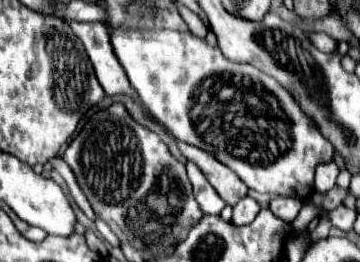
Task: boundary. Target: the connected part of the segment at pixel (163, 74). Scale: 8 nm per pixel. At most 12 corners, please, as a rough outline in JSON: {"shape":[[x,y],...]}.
{"shape":[[109,30],[143,106],[255,192],[309,200],[333,146],[193,32]]}

